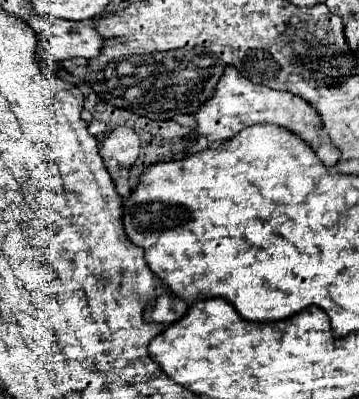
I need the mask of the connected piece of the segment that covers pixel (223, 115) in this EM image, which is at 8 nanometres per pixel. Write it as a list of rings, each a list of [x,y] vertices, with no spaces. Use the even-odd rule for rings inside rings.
[[[227,66],[211,100],[207,100],[195,114],[197,120],[197,138],[207,138],[211,146],[221,144],[233,136],[237,136],[243,128],[253,126],[253,124],[277,124],[283,126],[287,130],[291,130],[293,134],[297,134],[299,138],[303,138],[319,156],[319,160],[327,166],[333,168],[339,160],[341,150],[329,140],[329,134],[323,128],[321,118],[317,116],[317,110],[293,96],[291,92],[281,92],[281,90],[271,90],[267,86],[261,84],[253,84],[247,78],[243,78],[239,74],[239,70],[235,66]]]

